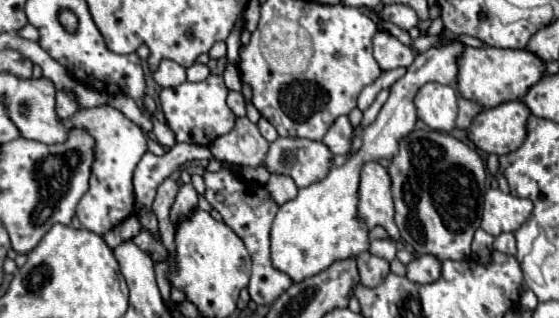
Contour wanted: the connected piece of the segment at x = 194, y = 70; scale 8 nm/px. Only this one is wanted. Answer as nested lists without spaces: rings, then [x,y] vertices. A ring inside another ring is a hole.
[[[195,63],[187,69],[187,81],[201,81],[211,75],[211,69],[205,63]]]

